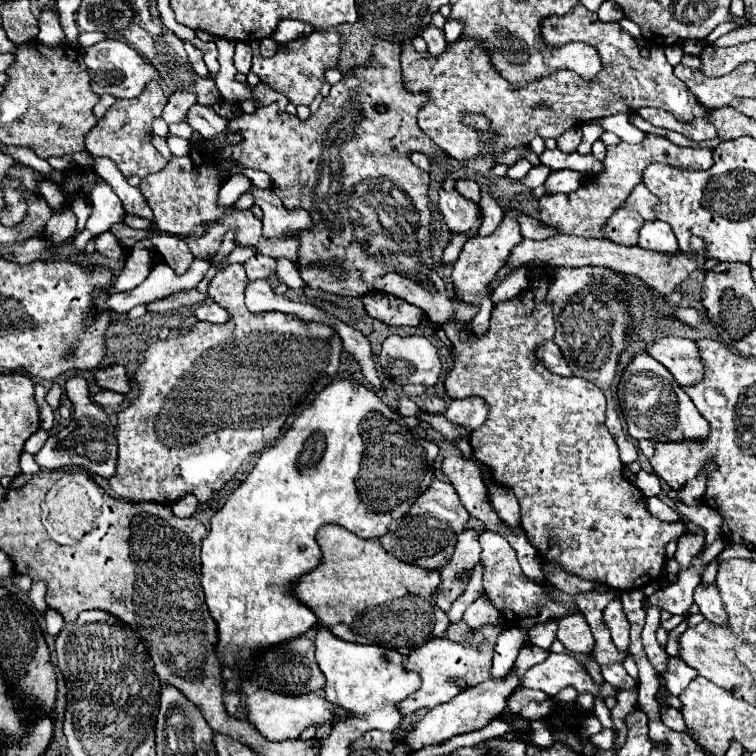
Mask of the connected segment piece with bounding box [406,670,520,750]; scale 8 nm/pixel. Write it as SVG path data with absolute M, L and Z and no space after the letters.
M510 670L508 676L504 676L504 678L488 678L482 684L470 686L468 690L464 690L462 694L452 698L448 704L440 704L438 708L432 708L418 722L416 730L408 736L406 746L410 746L412 750L420 750L422 746L444 742L456 734L466 734L466 732L474 732L474 730L484 728L490 720L494 720L496 716L500 716L508 710L508 698L516 692L518 686L520 686L520 678L516 676L514 670Z

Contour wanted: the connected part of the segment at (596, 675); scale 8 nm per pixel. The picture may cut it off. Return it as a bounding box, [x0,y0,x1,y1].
[574,653,605,684]

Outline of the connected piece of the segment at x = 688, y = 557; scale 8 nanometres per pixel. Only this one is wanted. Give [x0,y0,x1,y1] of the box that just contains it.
[674,534,704,568]

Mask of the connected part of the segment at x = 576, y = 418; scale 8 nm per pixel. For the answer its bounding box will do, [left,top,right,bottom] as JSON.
[444,276,684,590]

